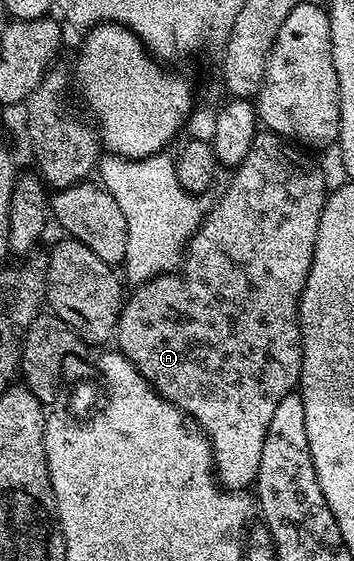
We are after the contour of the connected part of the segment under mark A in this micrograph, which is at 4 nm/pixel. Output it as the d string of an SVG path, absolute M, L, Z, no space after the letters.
M259 130L254 136L252 150L248 150L248 158L244 158L244 162L239 164L236 171L231 175L235 176L231 178L230 185L226 188L226 193L224 193L215 204L212 204L205 218L202 219L202 225L194 231L194 237L191 238L190 243L186 245L186 251L180 265L180 270L163 272L162 275L153 276L151 280L146 280L142 284L137 285L137 287L133 289L134 293L132 293L131 296L129 293L129 295L125 297L122 305L122 316L118 320L118 331L116 333L117 351L124 353L128 358L128 362L132 362L132 366L136 366L138 373L143 376L165 400L172 402L185 416L190 417L190 419L202 429L202 433L206 435L206 439L209 440L210 446L214 450L214 470L218 477L218 482L223 488L231 492L240 492L249 489L249 484L251 487L251 485L257 481L258 471L260 470L260 454L264 454L264 434L268 434L268 422L272 422L272 413L275 412L276 406L280 406L280 398L284 398L289 392L293 392L298 388L298 379L302 373L302 328L298 324L298 303L300 302L302 291L306 285L308 270L312 266L316 230L320 226L320 214L324 210L328 195L328 187L326 188L326 180L328 180L327 173L323 172L321 163L319 163L315 157L313 160L309 154L311 155L309 151L303 150L297 143L287 140L285 136L278 136L274 132Z

